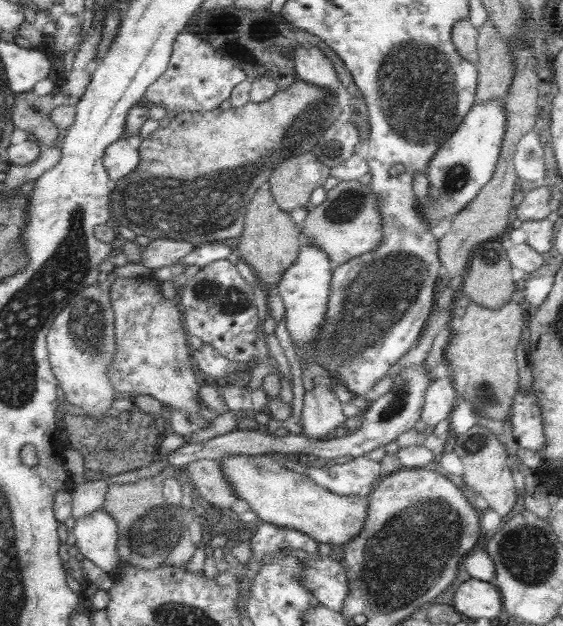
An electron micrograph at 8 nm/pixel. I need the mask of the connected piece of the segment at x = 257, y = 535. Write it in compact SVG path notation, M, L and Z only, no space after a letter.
M260 522L250 538L252 555L244 565L245 573L239 578L239 592L237 610L242 601L247 600L251 592L253 578L257 576L263 557L266 553L275 553L278 549L303 549L308 553L318 552L318 541L315 541L309 534L296 529L276 526L271 523Z

